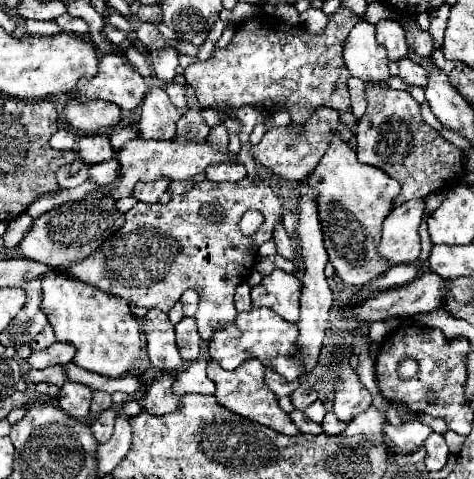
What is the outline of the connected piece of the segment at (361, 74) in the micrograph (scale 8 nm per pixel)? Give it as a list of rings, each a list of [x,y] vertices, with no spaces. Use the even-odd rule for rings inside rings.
[[[359,20],[343,46],[343,60],[351,76],[363,82],[385,82],[391,74],[387,68],[387,52],[375,38],[375,26]]]

